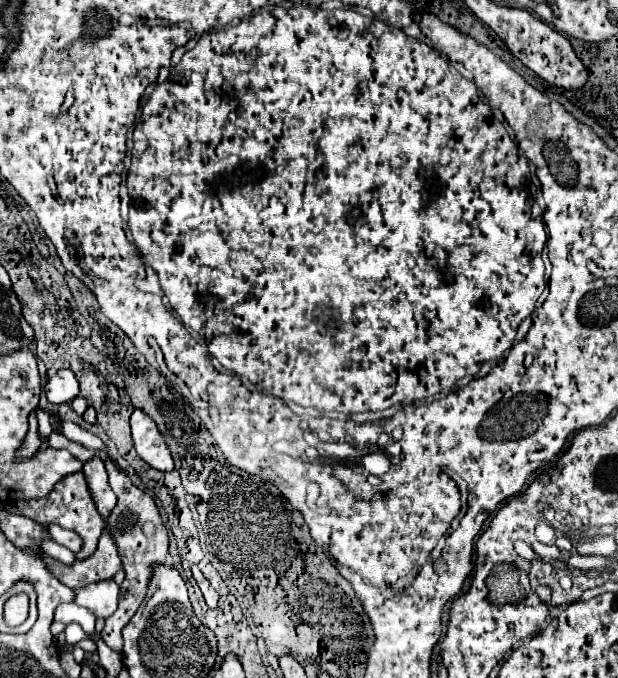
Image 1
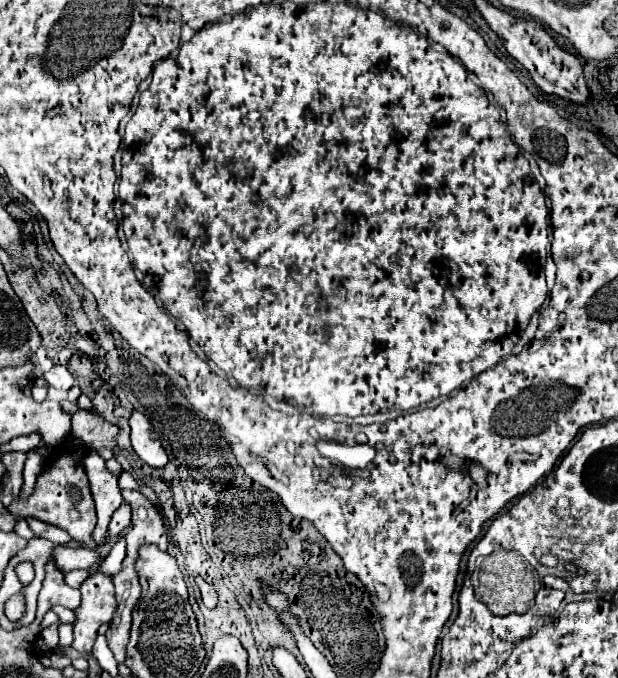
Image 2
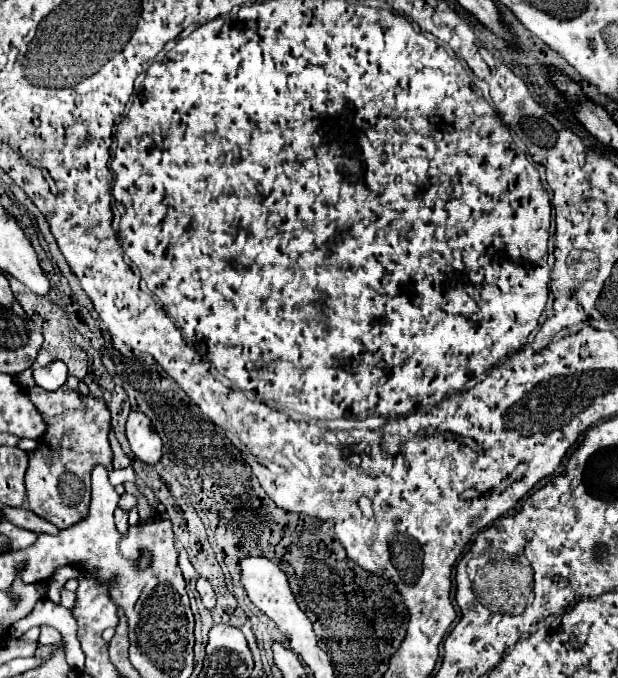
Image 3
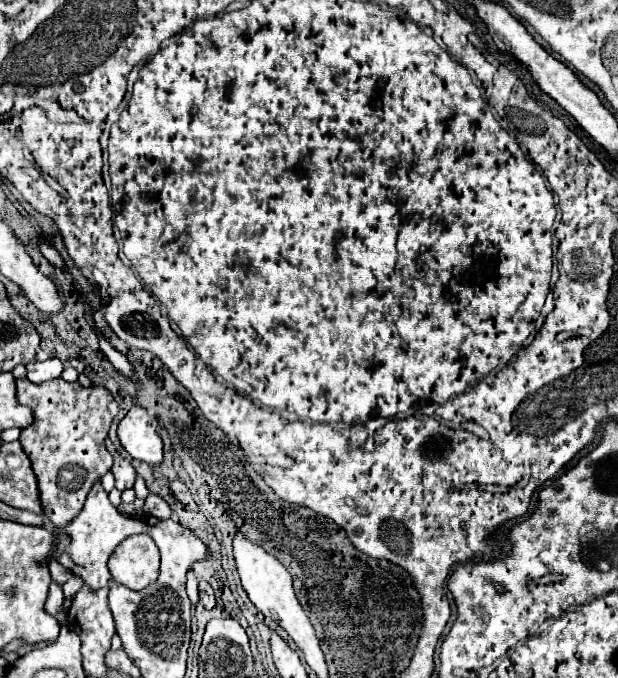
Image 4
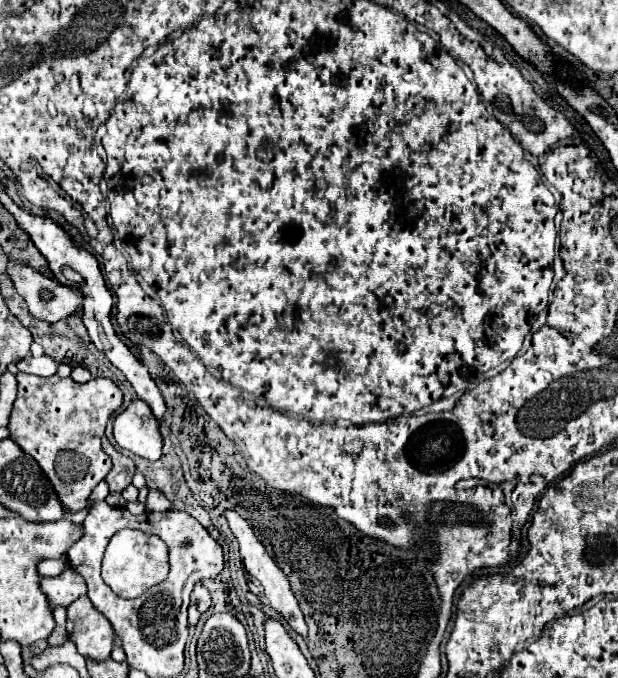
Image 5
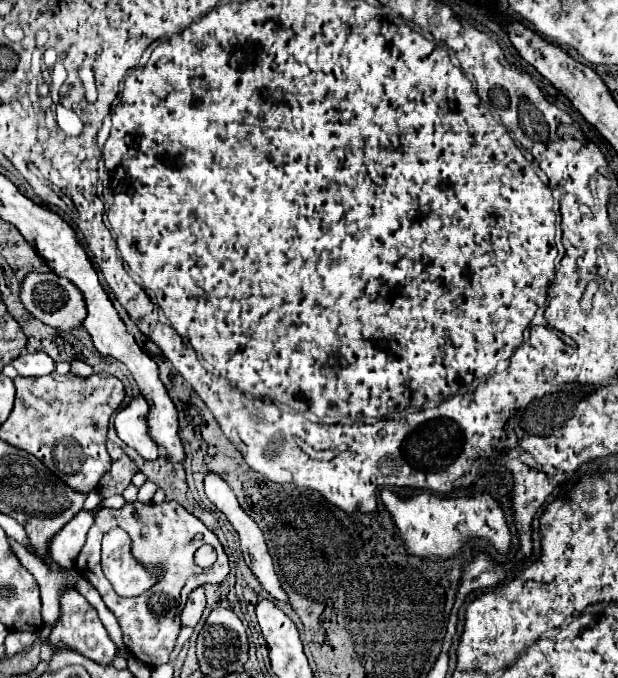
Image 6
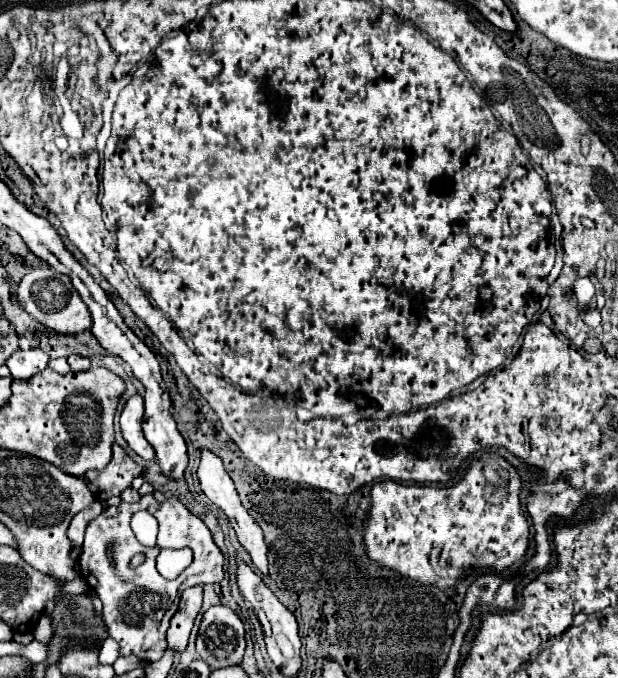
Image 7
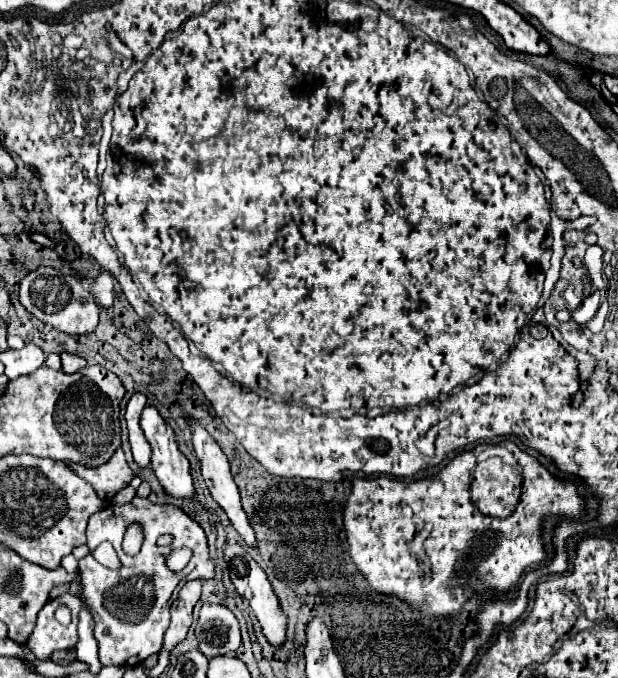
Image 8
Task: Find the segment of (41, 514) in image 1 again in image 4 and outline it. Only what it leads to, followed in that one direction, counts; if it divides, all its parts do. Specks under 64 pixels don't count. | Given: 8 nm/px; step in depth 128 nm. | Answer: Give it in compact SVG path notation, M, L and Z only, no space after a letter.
M26 378L16 380L16 390L20 404L30 406L34 412L32 426L24 428L20 434L20 444L28 454L38 480L44 516L60 528L82 510L92 484L114 464L104 440L118 414L118 404L104 386L84 388L78 382L70 384L62 378L48 384L32 384Z

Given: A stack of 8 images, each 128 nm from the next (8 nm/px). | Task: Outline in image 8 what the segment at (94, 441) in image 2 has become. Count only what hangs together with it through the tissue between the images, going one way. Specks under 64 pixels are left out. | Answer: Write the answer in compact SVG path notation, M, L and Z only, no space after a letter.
M118 448L114 452L114 456L98 468L86 468L86 466L78 466L78 464L68 464L68 466L78 476L82 476L84 480L88 480L92 484L92 488L96 490L100 500L114 498L134 478L134 472L130 470L122 448Z

